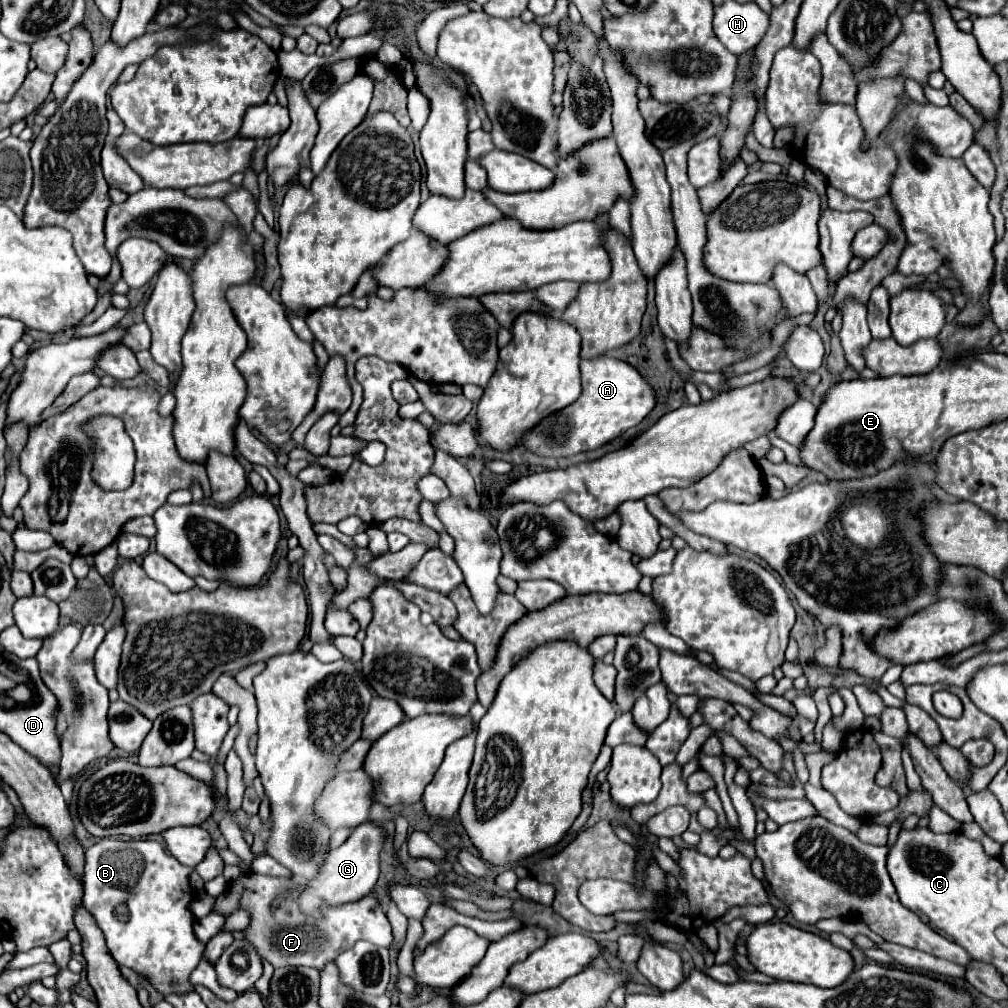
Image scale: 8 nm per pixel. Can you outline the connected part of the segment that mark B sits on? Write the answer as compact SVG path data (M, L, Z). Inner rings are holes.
M101 839L93 847L85 851L85 871L83 871L83 907L91 911L99 929L105 935L109 953L119 965L131 967L133 971L145 975L149 983L167 993L187 993L193 991L191 983L187 983L191 971L199 963L199 957L205 949L201 941L193 935L191 915L191 899L193 889L189 883L193 869L181 865L161 843L139 839L139 841L123 841L123 839Z

